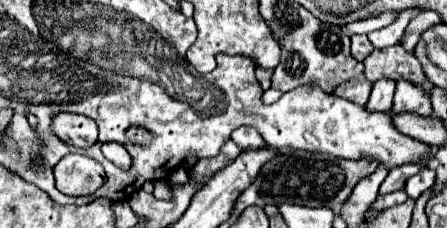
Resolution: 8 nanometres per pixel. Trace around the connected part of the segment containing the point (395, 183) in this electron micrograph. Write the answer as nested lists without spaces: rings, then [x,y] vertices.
[[[422,161],[422,163],[408,163],[408,165],[400,165],[400,167],[392,169],[392,171],[388,173],[388,177],[384,179],[382,187],[380,187],[380,195],[390,193],[390,191],[396,191],[396,189],[402,189],[404,183],[406,183],[406,179],[412,177],[414,173],[418,173],[424,165],[426,165],[426,163]]]

